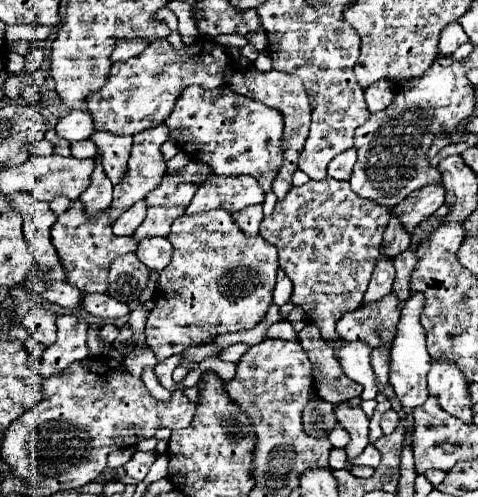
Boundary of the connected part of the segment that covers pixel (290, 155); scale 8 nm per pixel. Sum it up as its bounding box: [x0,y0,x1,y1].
[230,67,310,201]

